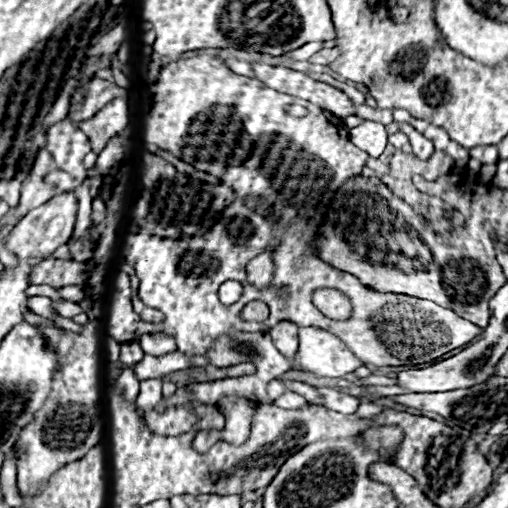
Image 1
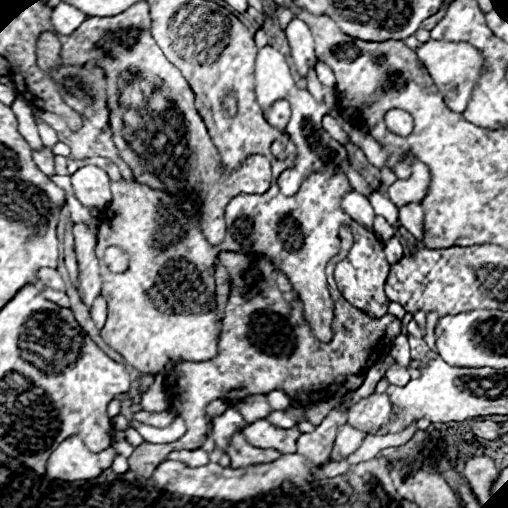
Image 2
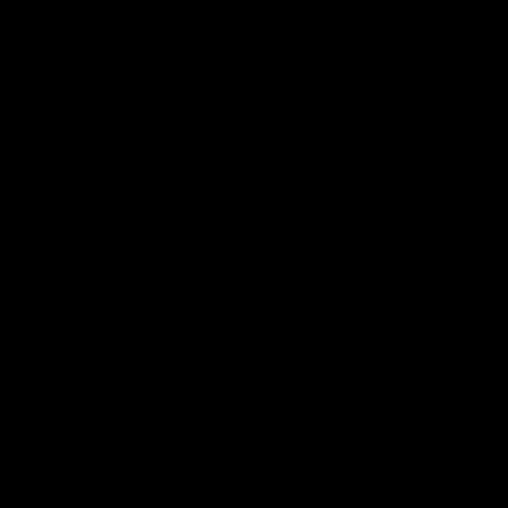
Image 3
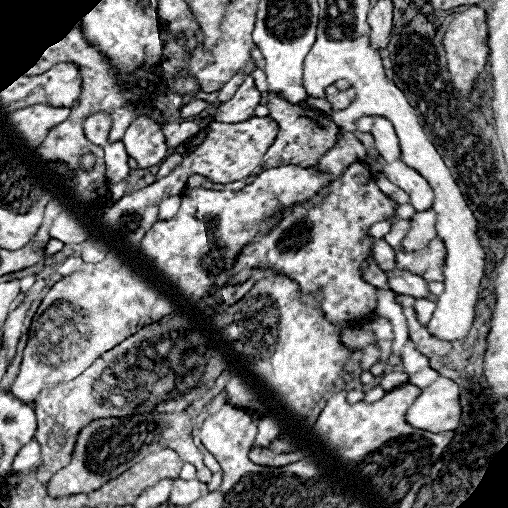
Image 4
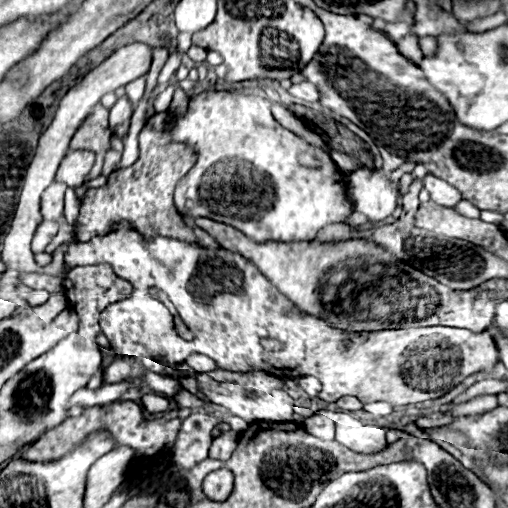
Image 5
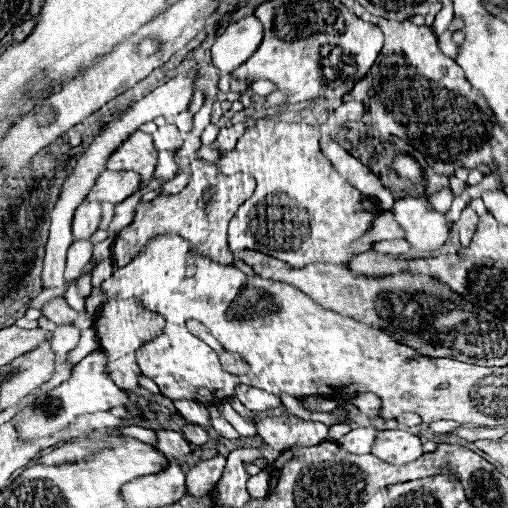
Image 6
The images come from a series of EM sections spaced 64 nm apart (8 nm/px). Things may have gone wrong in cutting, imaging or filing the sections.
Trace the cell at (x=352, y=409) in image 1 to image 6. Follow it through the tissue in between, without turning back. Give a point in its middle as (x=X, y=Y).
(x=401, y=449)

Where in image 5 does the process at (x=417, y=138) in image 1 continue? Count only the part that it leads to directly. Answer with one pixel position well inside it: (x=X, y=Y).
(x=465, y=209)

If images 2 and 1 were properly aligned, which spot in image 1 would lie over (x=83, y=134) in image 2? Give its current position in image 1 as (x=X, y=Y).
(x=406, y=173)

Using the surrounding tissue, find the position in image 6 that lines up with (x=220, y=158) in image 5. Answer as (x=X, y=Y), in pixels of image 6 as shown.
(x=270, y=190)

